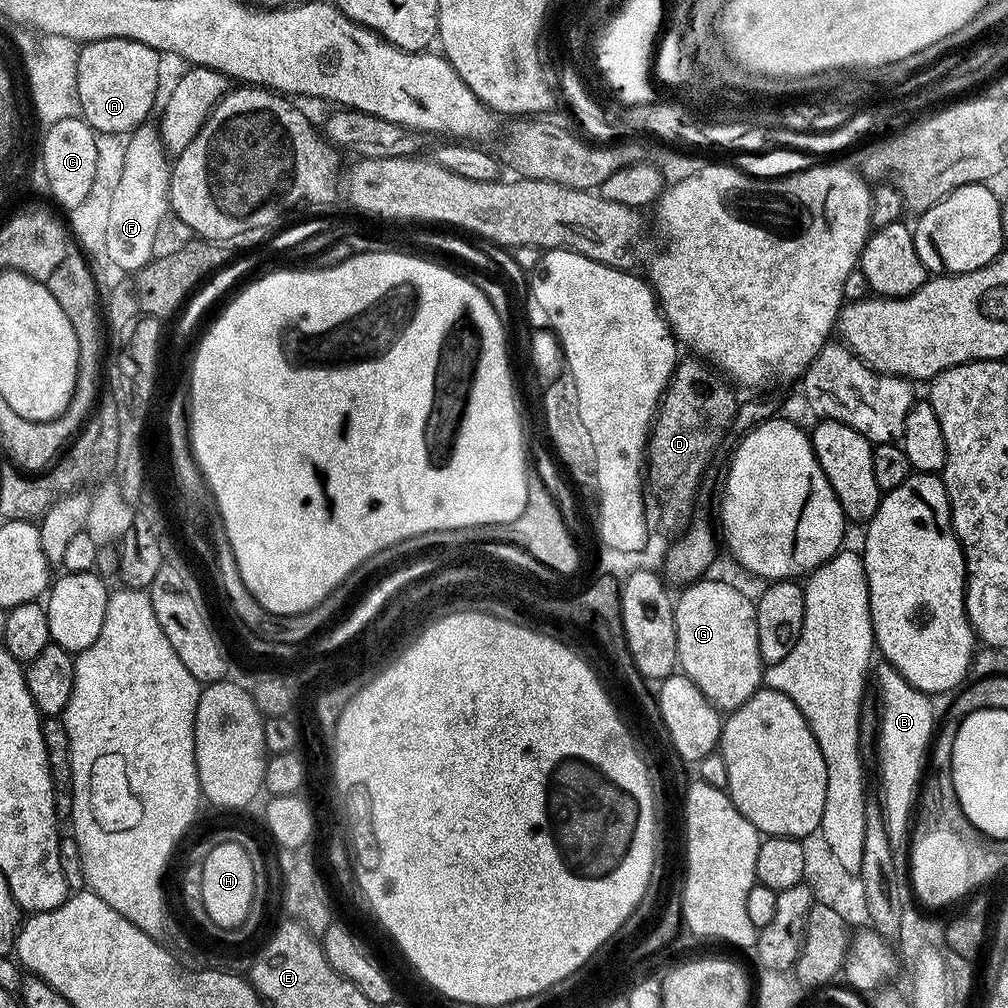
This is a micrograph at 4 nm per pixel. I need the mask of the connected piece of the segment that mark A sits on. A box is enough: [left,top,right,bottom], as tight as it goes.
[76,37,160,132]

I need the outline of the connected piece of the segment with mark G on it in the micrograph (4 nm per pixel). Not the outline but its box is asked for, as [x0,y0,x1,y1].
[675,578,765,710]

